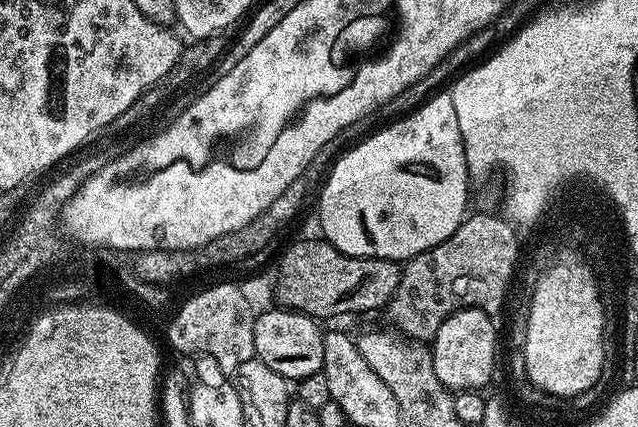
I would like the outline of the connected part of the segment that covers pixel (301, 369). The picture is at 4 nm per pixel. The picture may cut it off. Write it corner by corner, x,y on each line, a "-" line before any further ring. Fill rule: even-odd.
277,308
278,310
266,310
257,315
254,319
254,353
272,372
280,372
287,380
297,380
304,376
312,376
319,373
324,364
324,333
323,327
309,314
300,314
297,310
287,310

